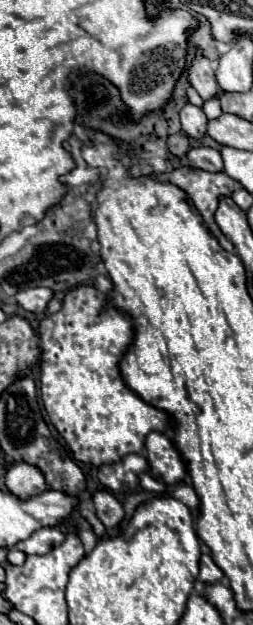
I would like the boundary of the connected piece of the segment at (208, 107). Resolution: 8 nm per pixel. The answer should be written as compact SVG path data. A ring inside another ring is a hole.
M217 94L203 102L203 112L207 114L207 118L217 118L221 114L221 106L219 106L219 96Z

